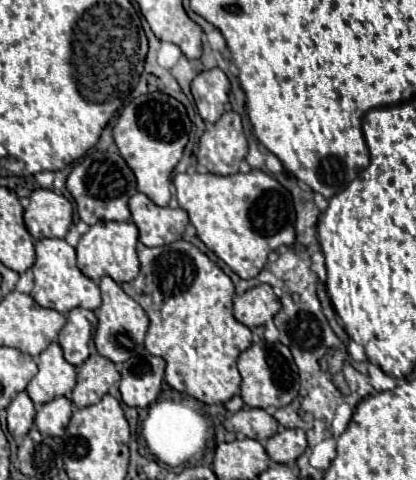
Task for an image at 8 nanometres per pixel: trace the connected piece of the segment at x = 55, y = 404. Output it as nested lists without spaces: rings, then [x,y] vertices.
[[[56,397],[56,399],[44,403],[36,411],[34,425],[38,431],[42,431],[42,435],[62,437],[68,427],[70,415],[72,415],[72,401],[68,397]]]

